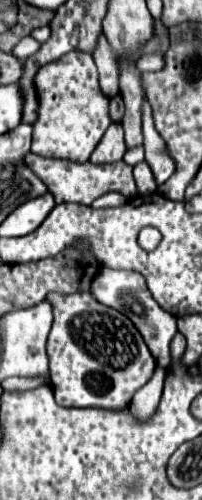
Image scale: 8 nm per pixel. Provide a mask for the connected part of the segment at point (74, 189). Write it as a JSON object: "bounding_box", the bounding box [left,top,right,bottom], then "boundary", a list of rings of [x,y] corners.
{"bounding_box":[23,152,137,204],"boundary":[[[29,152],[23,160],[49,186],[49,192],[55,196],[57,204],[63,204],[63,202],[91,204],[95,198],[99,198],[107,192],[119,192],[125,198],[137,196],[133,168],[129,164],[125,164],[123,160],[113,162],[113,164],[91,164],[91,162],[81,164],[81,162],[61,160],[61,158],[41,158],[39,154],[33,154],[33,152]]]}

